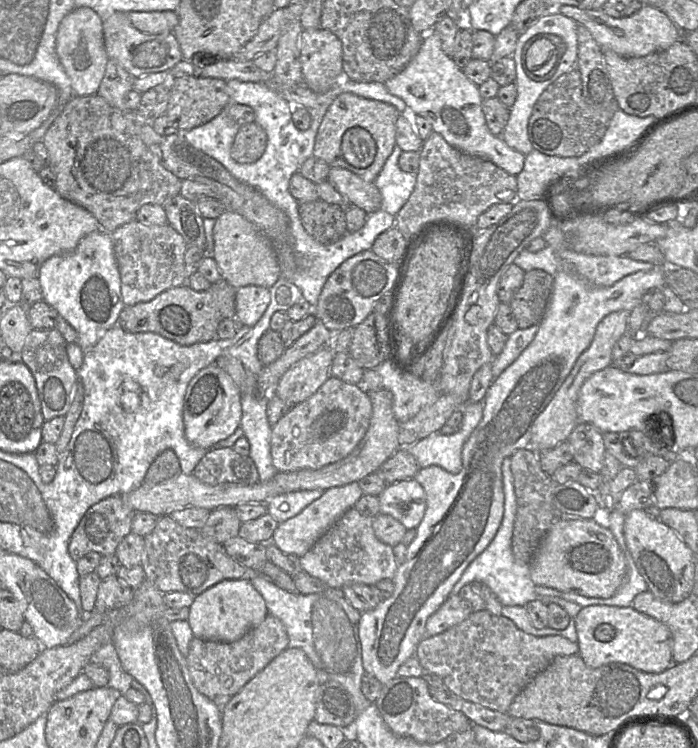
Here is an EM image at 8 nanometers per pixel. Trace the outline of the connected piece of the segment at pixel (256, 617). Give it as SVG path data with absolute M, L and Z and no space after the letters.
M247 576L241 579L223 580L215 584L196 596L189 609L187 621L194 637L226 643L242 638L250 629L261 624L268 614L263 597Z

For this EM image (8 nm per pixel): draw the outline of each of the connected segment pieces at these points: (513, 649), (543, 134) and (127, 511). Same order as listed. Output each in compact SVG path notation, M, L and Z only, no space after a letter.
M488 610L473 612L463 622L431 637L423 637L415 655L421 666L440 676L459 697L492 710L508 713L515 697L555 657L579 654L577 643L562 636L534 636L520 630L512 620Z
M573 69L553 81L538 98L528 122L529 140L534 149L550 156L581 156L603 138L618 108L615 99L608 107L589 105L582 94L581 74Z
M121 495L107 497L91 506L70 538L68 552L72 559L78 561L89 552L97 552L102 556L114 555L122 539L131 533L135 513Z

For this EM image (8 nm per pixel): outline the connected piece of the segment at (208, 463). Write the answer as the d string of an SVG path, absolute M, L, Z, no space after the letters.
M233 448L209 450L192 475L209 485L231 482L247 486L259 482L258 471L251 457L242 456Z

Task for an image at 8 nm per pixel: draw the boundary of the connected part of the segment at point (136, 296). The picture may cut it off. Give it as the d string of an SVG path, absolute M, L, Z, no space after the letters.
M138 220L123 224L110 233L121 279L121 296L125 306L149 302L160 293L186 283L183 237L168 223L143 224Z

